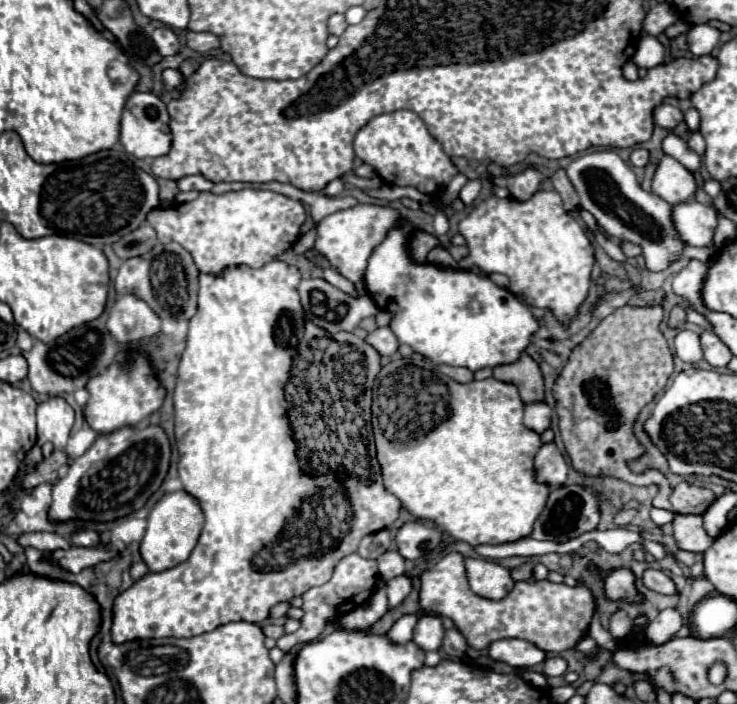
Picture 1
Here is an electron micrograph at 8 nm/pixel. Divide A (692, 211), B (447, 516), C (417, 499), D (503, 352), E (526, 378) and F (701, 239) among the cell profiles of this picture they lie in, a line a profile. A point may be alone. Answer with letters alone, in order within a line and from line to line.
A F
B C
D
E

